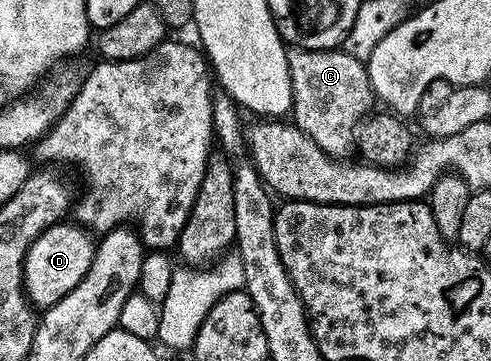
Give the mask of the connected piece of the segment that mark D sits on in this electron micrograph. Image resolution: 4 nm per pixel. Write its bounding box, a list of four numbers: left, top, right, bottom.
[22,221,96,309]

